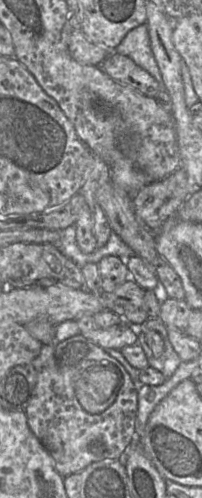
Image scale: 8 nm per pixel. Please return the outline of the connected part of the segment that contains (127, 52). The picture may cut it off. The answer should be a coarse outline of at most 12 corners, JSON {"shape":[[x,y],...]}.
{"shape":[[145,24],[130,30],[115,50],[162,84]]}

